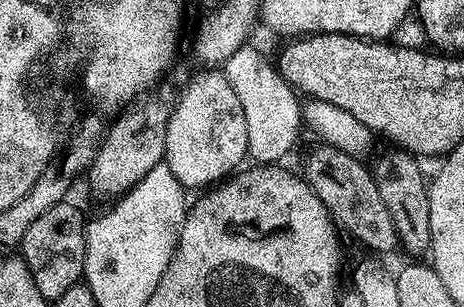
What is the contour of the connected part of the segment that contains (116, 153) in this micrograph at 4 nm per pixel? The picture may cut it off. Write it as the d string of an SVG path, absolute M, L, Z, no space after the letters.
M132 103L115 118L117 120L111 129L98 141L96 157L85 173L92 194L106 202L114 202L133 190L133 186L153 170L153 166L164 163L167 155L168 109L159 104L143 103Z

